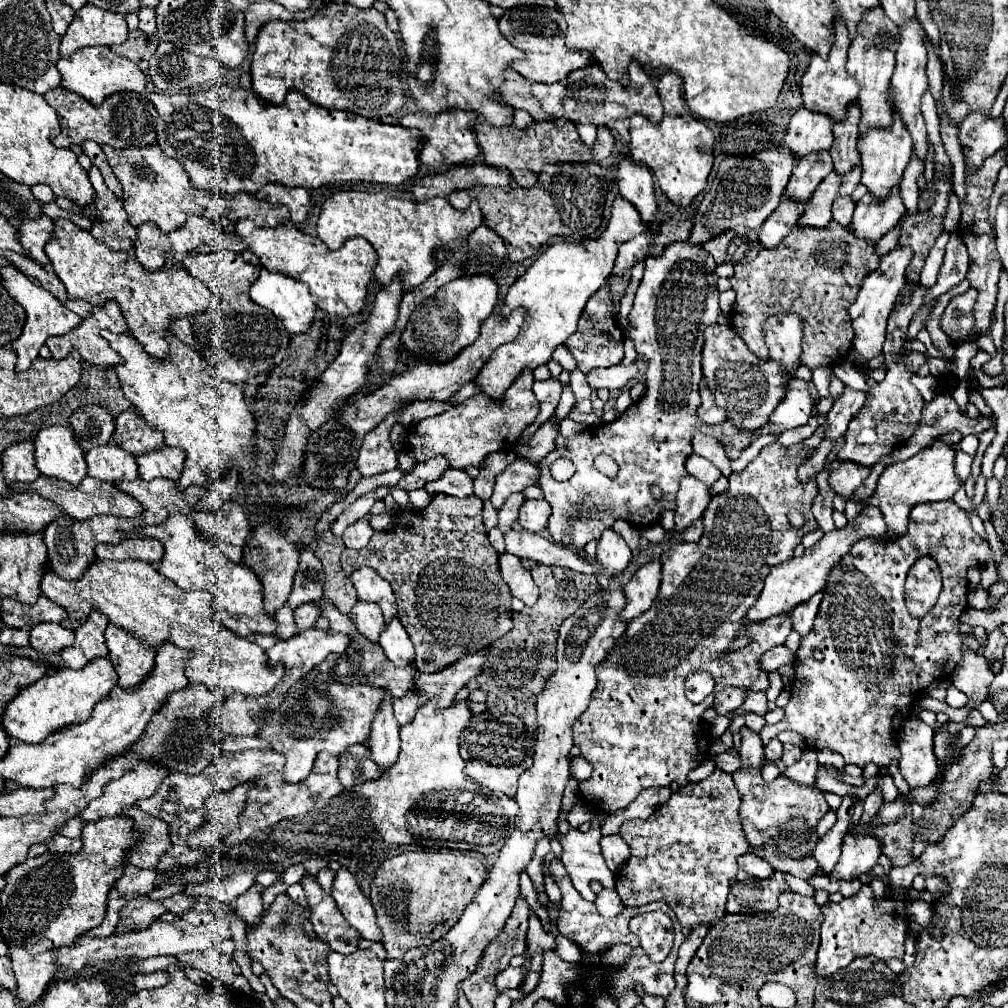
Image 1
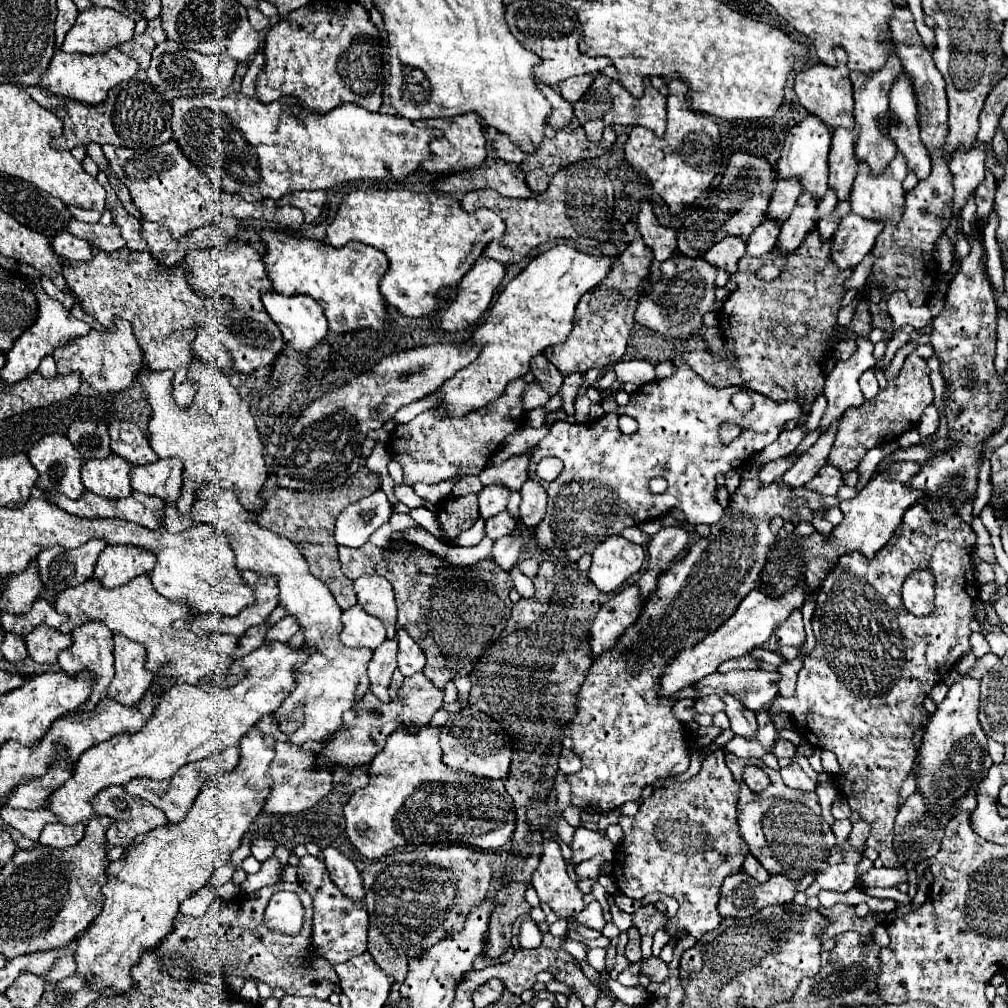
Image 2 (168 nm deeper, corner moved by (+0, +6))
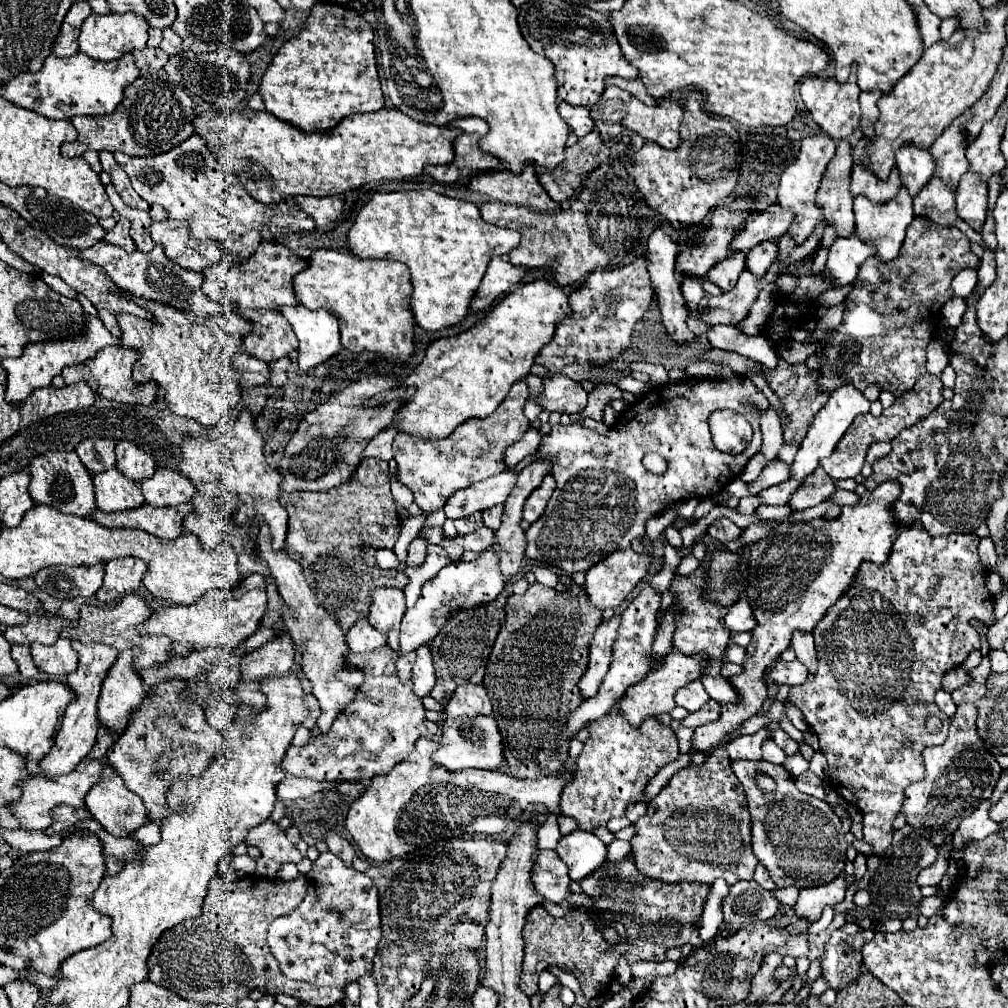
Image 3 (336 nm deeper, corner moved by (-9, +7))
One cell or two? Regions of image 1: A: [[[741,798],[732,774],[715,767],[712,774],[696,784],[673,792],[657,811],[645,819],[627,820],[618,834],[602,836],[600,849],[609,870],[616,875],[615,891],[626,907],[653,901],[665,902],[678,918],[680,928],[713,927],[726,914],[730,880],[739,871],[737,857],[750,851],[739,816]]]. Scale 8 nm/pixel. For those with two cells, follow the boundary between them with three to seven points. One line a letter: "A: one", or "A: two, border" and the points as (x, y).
A: two, border (618, 833), (627, 845), (629, 855), (614, 873)

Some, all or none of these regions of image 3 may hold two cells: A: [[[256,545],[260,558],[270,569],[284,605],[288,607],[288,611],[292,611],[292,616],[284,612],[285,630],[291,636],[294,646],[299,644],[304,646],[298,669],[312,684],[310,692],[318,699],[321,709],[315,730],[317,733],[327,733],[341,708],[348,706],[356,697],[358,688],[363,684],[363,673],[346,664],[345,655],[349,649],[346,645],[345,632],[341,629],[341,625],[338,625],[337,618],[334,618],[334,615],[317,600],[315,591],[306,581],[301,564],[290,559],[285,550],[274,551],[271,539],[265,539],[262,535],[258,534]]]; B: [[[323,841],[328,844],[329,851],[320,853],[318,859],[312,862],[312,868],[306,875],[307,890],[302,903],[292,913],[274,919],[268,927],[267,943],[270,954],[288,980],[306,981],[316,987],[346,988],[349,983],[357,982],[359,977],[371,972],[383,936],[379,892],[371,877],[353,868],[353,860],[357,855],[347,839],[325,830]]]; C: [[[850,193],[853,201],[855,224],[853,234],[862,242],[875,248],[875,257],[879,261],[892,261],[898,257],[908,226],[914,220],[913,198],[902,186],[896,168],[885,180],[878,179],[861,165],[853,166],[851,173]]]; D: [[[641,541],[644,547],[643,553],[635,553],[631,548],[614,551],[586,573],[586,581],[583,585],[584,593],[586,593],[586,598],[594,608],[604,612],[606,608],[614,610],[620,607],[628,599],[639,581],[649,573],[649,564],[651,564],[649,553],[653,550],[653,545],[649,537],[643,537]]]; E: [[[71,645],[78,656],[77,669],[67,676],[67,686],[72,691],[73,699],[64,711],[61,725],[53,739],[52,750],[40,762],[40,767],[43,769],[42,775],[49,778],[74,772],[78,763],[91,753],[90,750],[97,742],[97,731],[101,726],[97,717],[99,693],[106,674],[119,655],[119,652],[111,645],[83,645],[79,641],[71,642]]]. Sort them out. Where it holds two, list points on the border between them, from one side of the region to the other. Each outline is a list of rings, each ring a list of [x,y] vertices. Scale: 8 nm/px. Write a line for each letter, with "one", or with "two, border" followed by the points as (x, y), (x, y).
A: one
B: two, border (329, 851), (336, 854), (347, 865), (351, 865)
C: two, border (901, 185), (897, 195), (885, 202), (872, 202), (864, 195), (854, 198)
D: one
E: one

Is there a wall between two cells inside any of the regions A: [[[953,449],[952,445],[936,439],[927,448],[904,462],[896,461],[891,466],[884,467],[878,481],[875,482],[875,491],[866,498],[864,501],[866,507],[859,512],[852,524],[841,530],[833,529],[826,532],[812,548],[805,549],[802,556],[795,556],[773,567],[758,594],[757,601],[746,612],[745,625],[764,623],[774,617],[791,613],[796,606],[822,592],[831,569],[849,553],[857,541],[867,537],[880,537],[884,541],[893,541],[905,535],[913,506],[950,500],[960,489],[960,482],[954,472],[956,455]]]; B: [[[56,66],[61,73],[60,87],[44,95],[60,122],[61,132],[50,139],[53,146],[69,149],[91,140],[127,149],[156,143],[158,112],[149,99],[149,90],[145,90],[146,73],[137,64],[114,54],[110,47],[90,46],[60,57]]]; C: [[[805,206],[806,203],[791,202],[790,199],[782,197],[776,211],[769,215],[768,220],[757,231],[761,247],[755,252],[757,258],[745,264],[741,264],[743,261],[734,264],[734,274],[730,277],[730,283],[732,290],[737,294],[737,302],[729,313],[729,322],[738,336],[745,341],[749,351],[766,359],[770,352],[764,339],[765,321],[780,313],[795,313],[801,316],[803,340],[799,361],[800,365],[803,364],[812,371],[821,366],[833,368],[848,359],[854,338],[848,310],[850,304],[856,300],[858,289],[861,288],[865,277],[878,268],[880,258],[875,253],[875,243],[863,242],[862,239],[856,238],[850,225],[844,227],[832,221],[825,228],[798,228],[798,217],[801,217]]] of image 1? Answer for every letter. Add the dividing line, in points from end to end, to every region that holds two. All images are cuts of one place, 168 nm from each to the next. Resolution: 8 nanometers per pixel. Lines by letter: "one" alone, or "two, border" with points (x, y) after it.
A: two, border (866, 506), (874, 506), (882, 515), (885, 525), (882, 537)
B: two, border (60, 87), (73, 91), (95, 105), (99, 105), (116, 91), (144, 90)
C: two, border (796, 227), (774, 248), (761, 248)

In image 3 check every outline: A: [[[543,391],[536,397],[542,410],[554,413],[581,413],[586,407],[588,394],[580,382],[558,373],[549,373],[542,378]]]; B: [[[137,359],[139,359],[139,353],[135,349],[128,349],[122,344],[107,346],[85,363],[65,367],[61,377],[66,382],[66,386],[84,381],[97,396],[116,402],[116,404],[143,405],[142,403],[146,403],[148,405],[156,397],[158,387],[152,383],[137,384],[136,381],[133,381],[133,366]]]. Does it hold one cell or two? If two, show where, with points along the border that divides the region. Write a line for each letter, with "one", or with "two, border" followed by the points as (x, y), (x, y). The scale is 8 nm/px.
A: one
B: one

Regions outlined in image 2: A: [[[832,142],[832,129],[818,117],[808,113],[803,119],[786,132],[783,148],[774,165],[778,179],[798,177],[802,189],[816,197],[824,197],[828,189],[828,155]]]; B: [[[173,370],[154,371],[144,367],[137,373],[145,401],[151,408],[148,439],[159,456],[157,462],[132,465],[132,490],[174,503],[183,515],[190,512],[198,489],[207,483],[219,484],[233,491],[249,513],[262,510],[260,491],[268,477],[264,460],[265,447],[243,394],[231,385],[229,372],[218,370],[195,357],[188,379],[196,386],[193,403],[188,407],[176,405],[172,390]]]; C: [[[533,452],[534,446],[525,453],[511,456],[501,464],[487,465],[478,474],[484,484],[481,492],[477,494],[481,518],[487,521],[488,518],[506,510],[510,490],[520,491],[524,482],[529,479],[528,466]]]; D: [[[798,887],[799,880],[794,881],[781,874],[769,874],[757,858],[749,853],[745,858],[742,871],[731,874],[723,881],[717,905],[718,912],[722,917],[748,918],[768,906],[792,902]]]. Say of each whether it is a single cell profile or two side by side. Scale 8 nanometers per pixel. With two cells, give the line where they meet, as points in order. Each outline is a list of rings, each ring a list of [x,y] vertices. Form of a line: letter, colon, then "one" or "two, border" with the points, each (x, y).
A: one
B: two, border (159, 458), (176, 456), (181, 460), (183, 469), (181, 472), (180, 494), (174, 502)
C: two, border (484, 486), (498, 481), (510, 489)
D: two, border (742, 871), (762, 882), (772, 875)

